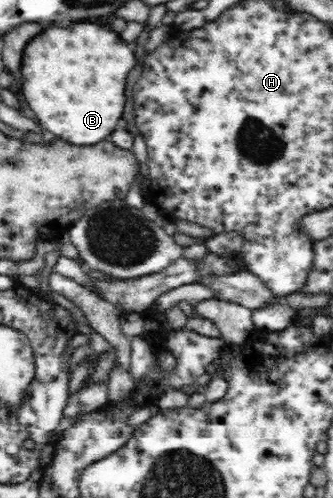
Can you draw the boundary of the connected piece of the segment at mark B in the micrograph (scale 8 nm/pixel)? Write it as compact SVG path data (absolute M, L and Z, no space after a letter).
M75 23L67 29L51 27L25 49L21 67L25 83L21 83L21 93L44 129L71 145L95 145L96 142L109 140L111 133L121 126L126 100L125 83L135 62L133 51L112 31L105 31L99 25Z

